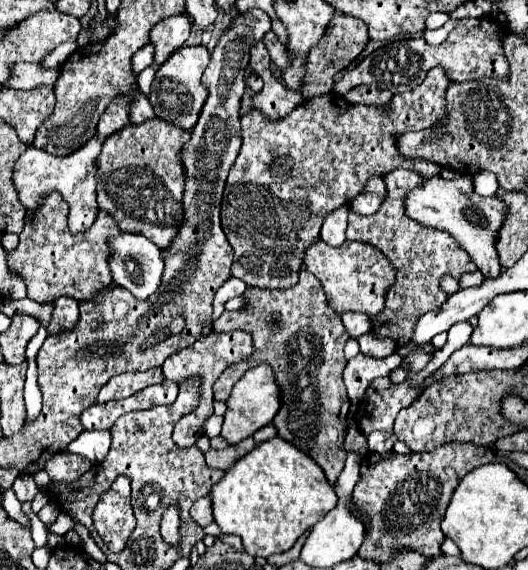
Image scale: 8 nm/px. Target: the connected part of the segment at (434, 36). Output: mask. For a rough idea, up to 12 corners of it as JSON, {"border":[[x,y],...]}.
{"border":[[451,18],[439,30],[425,30],[423,38],[431,44],[441,44],[459,22]]}

